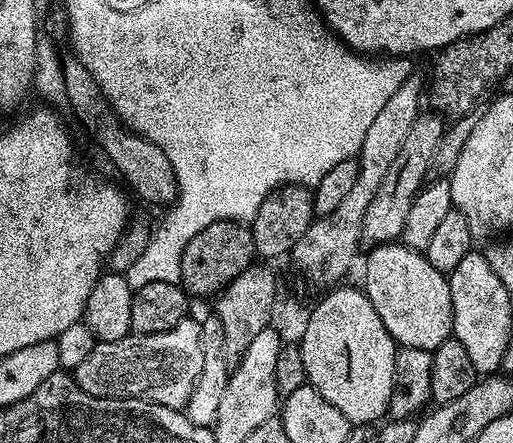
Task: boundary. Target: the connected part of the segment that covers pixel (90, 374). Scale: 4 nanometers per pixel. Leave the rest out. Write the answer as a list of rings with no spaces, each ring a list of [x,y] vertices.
[[[186,316],[175,328],[154,334],[130,333],[123,340],[97,342],[91,356],[72,371],[73,381],[83,392],[96,398],[134,398],[181,410],[203,368],[203,348],[199,348],[200,321]]]

